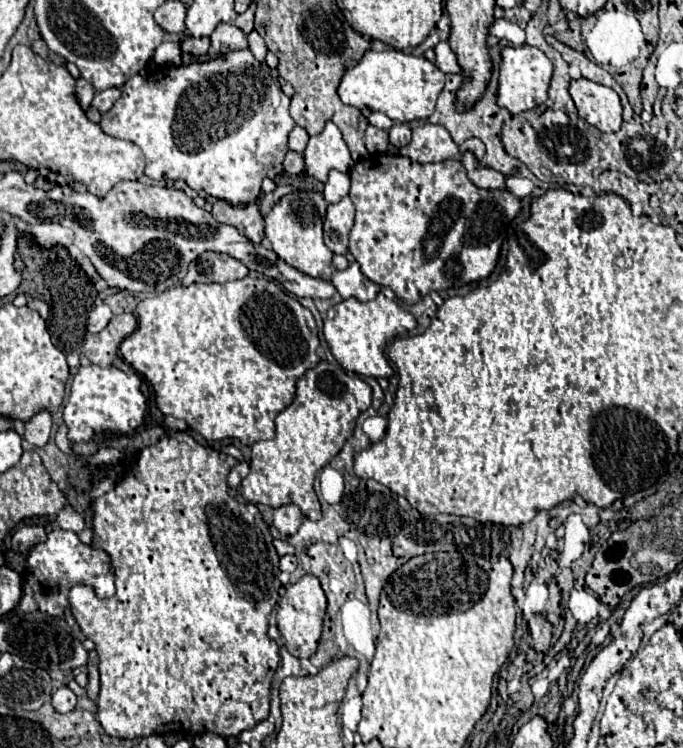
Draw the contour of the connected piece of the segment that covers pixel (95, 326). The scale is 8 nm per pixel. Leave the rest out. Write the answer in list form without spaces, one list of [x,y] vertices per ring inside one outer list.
[[[98,304],[94,306],[94,310],[90,312],[90,318],[88,318],[88,332],[100,332],[106,328],[106,324],[110,322],[112,318],[112,312],[106,304]]]

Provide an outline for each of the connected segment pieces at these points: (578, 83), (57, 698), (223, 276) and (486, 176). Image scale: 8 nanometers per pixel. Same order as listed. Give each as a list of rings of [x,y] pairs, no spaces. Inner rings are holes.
[[[580,78],[570,82],[570,96],[576,102],[580,118],[600,132],[618,132],[622,126],[620,96],[602,84]]]
[[[62,686],[54,692],[52,696],[52,706],[58,710],[58,712],[72,712],[76,708],[76,694],[68,688],[68,686]]]
[[[204,252],[192,262],[182,284],[188,286],[192,282],[228,282],[244,276],[248,276],[248,268],[240,260],[228,254]]]
[[[464,152],[462,154],[462,164],[468,170],[468,178],[482,188],[506,188],[504,184],[504,176],[488,166],[484,166],[482,162],[476,160],[476,156],[472,152]]]

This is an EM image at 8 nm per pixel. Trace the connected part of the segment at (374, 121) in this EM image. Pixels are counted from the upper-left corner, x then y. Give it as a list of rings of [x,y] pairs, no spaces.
[[[372,112],[370,118],[368,118],[368,122],[370,122],[372,126],[380,126],[382,130],[390,130],[392,124],[394,124],[394,122],[392,122],[386,114],[382,114],[382,112]]]

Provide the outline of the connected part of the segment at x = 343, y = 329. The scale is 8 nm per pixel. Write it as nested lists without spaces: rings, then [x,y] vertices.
[[[382,292],[370,302],[360,302],[356,298],[342,300],[340,304],[328,310],[324,320],[326,342],[334,358],[342,364],[342,368],[356,372],[358,376],[372,376],[372,378],[390,378],[394,374],[386,358],[386,346],[396,336],[410,332],[414,328],[416,318],[410,312],[406,312],[396,300],[388,300]]]

